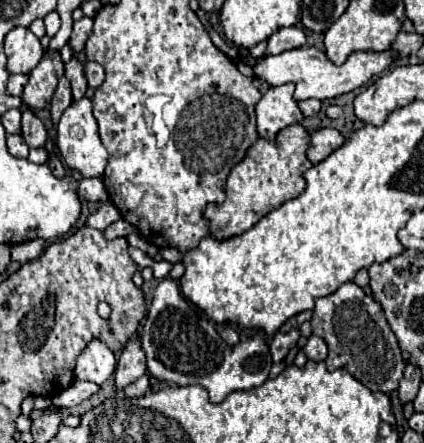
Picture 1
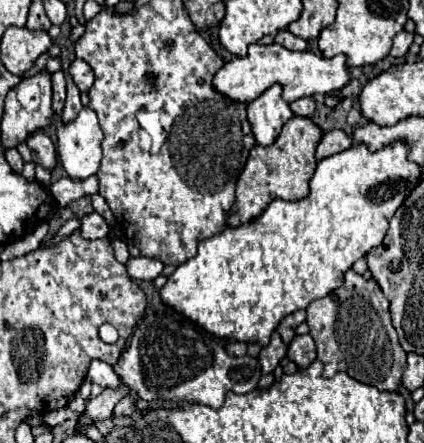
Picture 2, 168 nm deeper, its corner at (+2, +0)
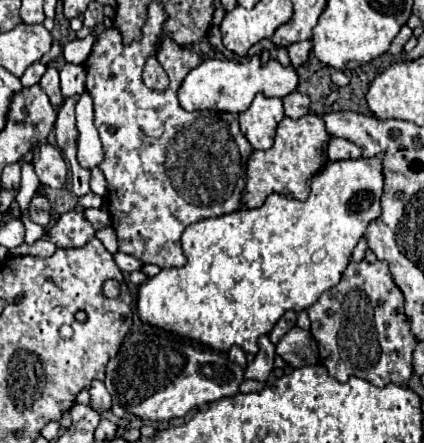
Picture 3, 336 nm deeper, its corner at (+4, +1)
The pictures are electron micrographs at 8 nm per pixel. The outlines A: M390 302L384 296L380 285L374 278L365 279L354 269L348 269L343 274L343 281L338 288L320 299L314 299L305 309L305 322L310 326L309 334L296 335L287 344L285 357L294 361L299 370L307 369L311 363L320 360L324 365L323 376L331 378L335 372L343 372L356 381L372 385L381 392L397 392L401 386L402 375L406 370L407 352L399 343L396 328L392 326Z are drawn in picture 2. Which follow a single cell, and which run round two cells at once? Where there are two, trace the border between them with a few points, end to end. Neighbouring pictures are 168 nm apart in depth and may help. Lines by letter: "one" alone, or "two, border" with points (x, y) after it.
A: two, border (310, 334), (315, 343), (317, 359)

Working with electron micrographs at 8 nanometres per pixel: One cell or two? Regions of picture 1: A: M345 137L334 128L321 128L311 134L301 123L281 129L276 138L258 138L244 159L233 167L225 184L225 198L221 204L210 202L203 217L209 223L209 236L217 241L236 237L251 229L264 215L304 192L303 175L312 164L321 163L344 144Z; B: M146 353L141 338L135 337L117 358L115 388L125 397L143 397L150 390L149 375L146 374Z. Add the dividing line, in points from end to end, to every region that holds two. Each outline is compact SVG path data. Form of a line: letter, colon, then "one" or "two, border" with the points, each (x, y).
A: two, border (310, 134), (306, 156), (313, 163)
B: two, border (145, 374), (126, 384), (121, 391)

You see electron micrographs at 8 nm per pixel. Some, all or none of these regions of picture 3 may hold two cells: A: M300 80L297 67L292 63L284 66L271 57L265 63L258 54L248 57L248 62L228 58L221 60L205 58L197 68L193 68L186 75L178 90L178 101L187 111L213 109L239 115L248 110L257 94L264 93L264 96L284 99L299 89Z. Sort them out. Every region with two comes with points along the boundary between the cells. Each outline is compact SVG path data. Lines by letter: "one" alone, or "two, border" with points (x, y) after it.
A: one

